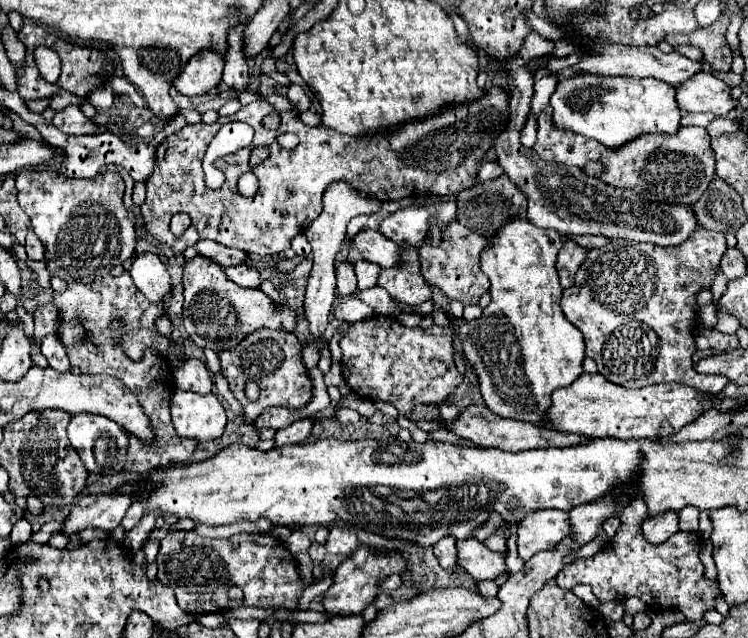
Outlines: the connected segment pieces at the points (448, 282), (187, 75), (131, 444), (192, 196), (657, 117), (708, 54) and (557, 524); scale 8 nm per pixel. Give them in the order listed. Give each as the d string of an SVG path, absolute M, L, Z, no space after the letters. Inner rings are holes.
M456 219L446 225L446 233L442 233L438 225L434 225L434 229L430 229L430 237L426 237L420 249L420 265L426 283L442 289L442 293L450 299L458 299L464 305L476 305L482 293L488 291L488 277L480 271L480 251L484 247L486 239L458 225Z
M202 49L202 53L196 53L184 71L174 79L174 87L186 97L204 95L220 83L222 69L224 55L212 49Z
M122 273L118 277L106 275L90 285L84 283L70 283L64 293L54 293L52 303L56 305L60 319L58 319L58 337L68 353L70 365L78 367L80 373L108 373L116 379L120 379L138 399L144 413L150 419L152 427L152 441L140 441L136 435L122 429L128 437L128 461L124 471L134 473L146 473L154 467L164 467L170 463L182 463L190 461L194 455L194 449L198 447L198 441L186 441L186 437L178 437L174 433L172 421L170 421L170 397L176 389L172 379L172 369L160 353L154 351L154 347L144 349L142 361L132 361L122 351L122 335L136 329L150 329L158 333L158 319L166 313L164 305L150 305L146 297L134 287L130 273ZM118 321L118 327L112 327L112 323Z
M492 85L476 101L446 105L446 109L440 109L434 117L410 121L406 125L398 125L398 129L388 129L386 133L368 133L358 137L342 135L322 123L308 127L294 111L282 111L280 127L266 129L262 119L272 111L274 107L268 101L254 101L234 115L234 119L248 123L256 135L248 147L228 155L226 185L214 193L208 193L208 187L204 185L202 157L212 137L224 123L228 123L230 117L220 117L212 125L186 125L158 145L156 167L146 179L146 201L140 207L146 227L154 239L166 243L174 253L182 253L200 239L212 239L248 253L278 255L290 249L292 237L304 233L310 221L320 215L322 191L332 181L350 181L358 191L364 195L370 193L380 201L400 201L416 193L450 195L468 189L476 183L482 157L508 125L510 93L504 87ZM286 131L298 135L298 147L282 149L276 143L276 137ZM256 147L268 147L270 153L262 163L252 167L250 153ZM246 171L252 171L260 181L260 189L252 199L242 197L236 189L238 177ZM174 213L188 213L192 219L192 225L182 237L174 237L170 231L170 217Z
M580 75L558 83L550 105L558 129L574 131L578 135L600 141L616 149L642 133L676 133L680 127L680 109L674 99L676 89L664 81L634 79L634 77L594 77Z
M722 15L714 25L702 27L690 35L668 35L666 41L670 45L696 45L704 53L704 61L710 63L716 71L730 71L732 65L732 49L726 45L726 29L730 25L730 17Z
M538 509L528 513L516 525L518 555L528 561L534 553L552 549L570 533L570 521L566 511L558 509Z

